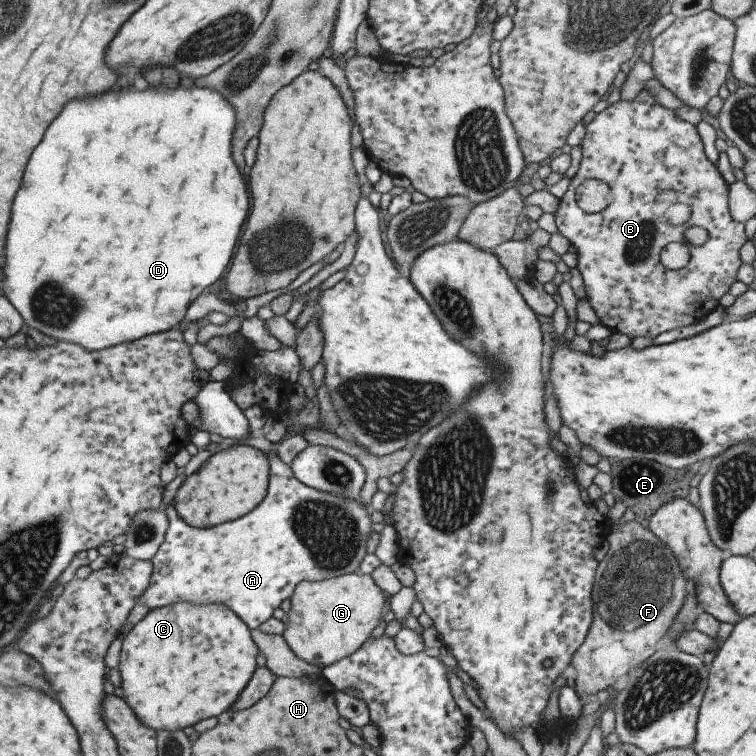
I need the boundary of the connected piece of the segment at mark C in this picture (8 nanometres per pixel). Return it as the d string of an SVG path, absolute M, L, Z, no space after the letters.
M171 604L147 611L123 636L116 668L124 701L135 718L155 732L173 732L181 731L185 726L193 726L205 718L218 717L231 708L255 670L257 653L247 626L221 604Z

